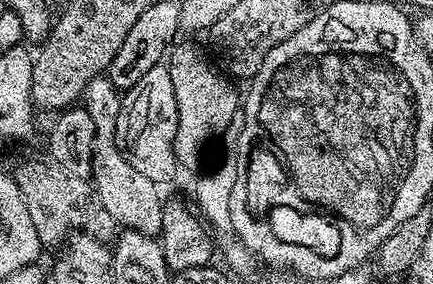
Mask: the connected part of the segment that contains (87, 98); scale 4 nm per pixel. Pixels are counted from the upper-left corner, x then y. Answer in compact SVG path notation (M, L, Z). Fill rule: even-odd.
M106 77L92 79L82 96L82 106L90 113L90 121L94 121L94 137L90 152L90 167L92 163L91 182L96 189L96 196L102 201L106 213L121 228L137 231L143 235L159 236L162 229L162 213L164 203L160 199L161 188L150 181L150 177L142 177L126 161L126 157L116 144L116 122L122 106L121 92Z

